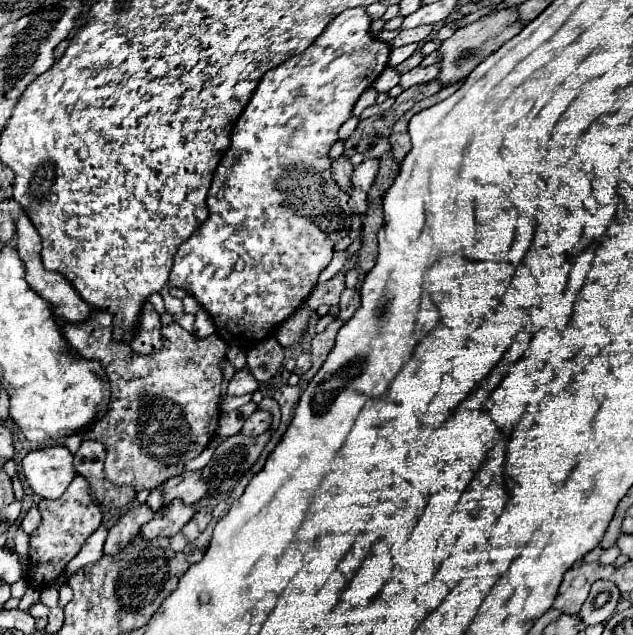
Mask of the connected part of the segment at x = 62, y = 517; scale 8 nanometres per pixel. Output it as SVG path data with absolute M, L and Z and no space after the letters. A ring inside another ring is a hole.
M80 474L70 482L70 486L66 488L66 492L60 498L56 498L56 500L42 498L38 508L42 514L42 522L30 534L30 552L28 552L30 560L28 560L26 580L32 588L44 590L44 588L52 586L64 574L68 562L80 552L86 538L92 536L94 530L100 526L102 512L90 496L90 486L88 486L86 478L82 478Z

